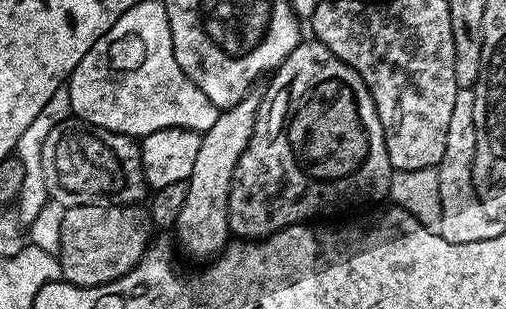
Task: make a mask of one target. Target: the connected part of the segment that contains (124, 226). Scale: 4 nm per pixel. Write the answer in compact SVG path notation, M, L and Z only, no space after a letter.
M98 203L67 207L63 226L60 228L60 249L57 254L62 279L77 287L99 287L119 279L124 273L130 272L142 259L152 237L150 233L153 231L149 208L141 204L126 204L118 207Z

